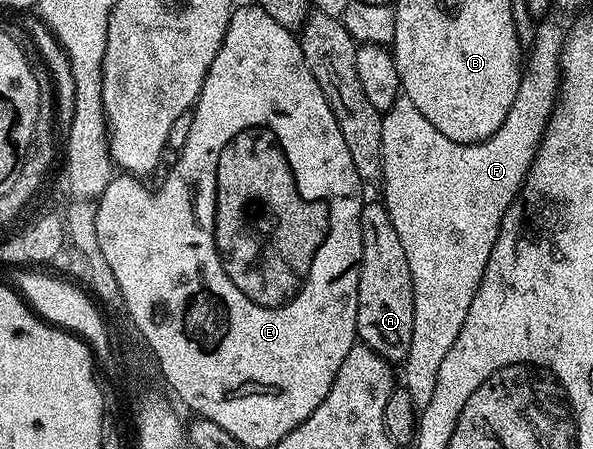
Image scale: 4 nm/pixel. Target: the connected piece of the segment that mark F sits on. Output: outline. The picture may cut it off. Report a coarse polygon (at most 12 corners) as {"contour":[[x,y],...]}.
{"contour":[[541,20],[502,127],[383,114],[382,203],[410,263],[402,388],[423,411],[560,87]]}

